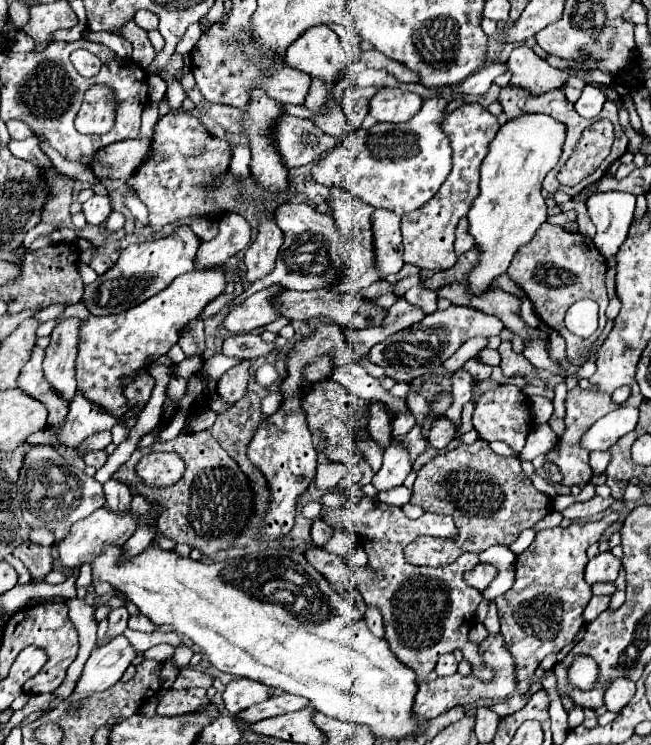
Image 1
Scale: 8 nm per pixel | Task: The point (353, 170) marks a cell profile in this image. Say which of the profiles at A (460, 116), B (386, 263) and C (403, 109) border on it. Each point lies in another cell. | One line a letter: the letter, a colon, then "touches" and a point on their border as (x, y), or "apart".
A: touches (449, 171)
B: touches (389, 210)
C: touches (403, 121)

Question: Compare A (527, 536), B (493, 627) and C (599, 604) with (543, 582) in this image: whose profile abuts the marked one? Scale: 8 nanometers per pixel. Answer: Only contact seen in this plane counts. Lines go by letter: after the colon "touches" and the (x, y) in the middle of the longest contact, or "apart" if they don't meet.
A: touches (528, 546)
B: touches (498, 616)
C: touches (584, 609)

